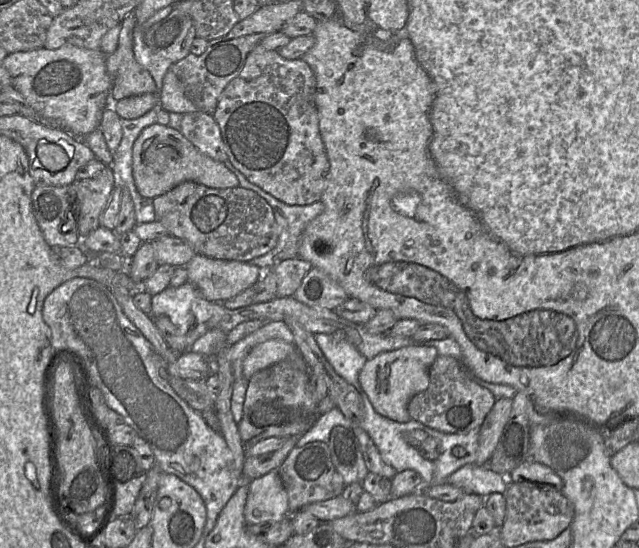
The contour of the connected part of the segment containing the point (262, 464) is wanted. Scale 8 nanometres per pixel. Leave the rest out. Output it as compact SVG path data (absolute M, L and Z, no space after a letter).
M294 435L286 438L284 445L276 451L259 456L247 455L243 464L242 479L251 481L278 469L290 451L296 446L300 436Z

